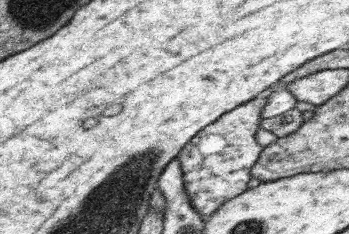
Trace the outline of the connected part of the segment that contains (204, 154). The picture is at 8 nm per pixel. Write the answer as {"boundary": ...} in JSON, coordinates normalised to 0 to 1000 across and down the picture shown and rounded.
{"boundary":[[[736,406],[725,427],[688,449],[628,500],[610,530],[590,534],[504,679],[521,692],[530,782],[547,863],[585,927],[602,923],[628,880],[696,825],[719,774],[719,718],[754,645],[734,603],[748,462],[765,436],[765,410]]]}

